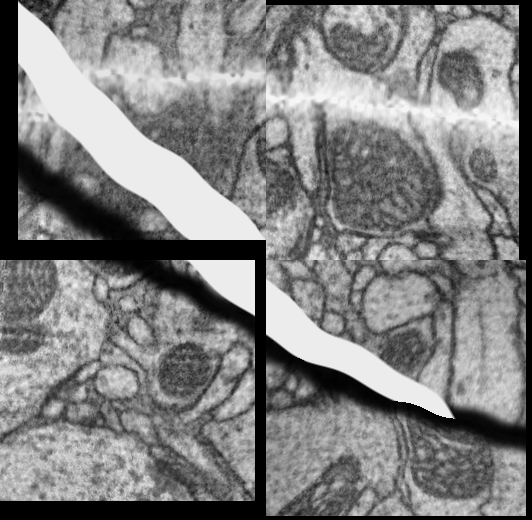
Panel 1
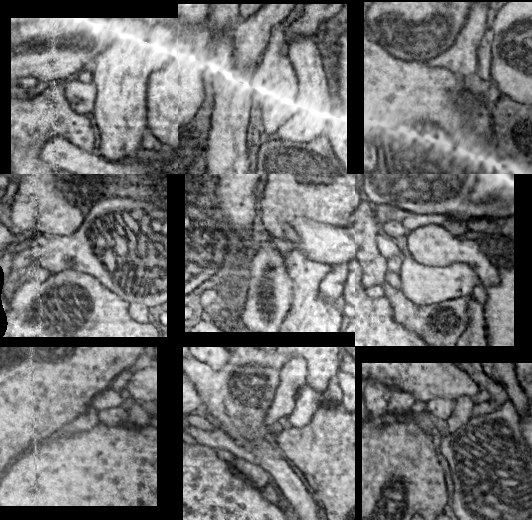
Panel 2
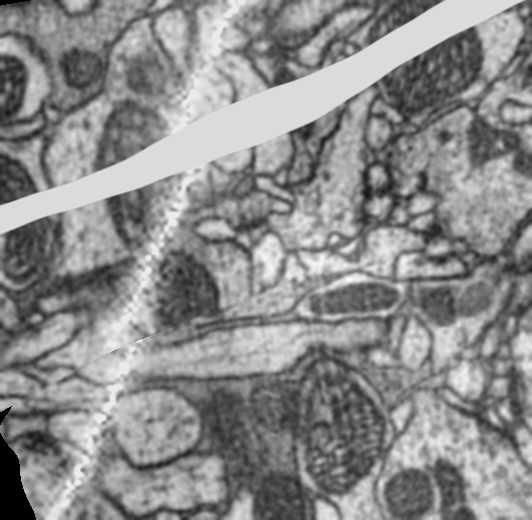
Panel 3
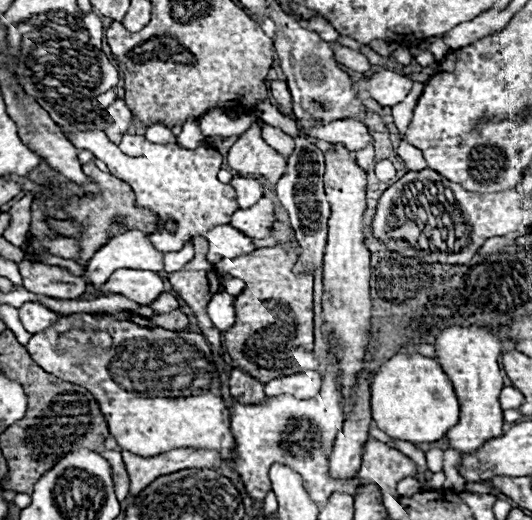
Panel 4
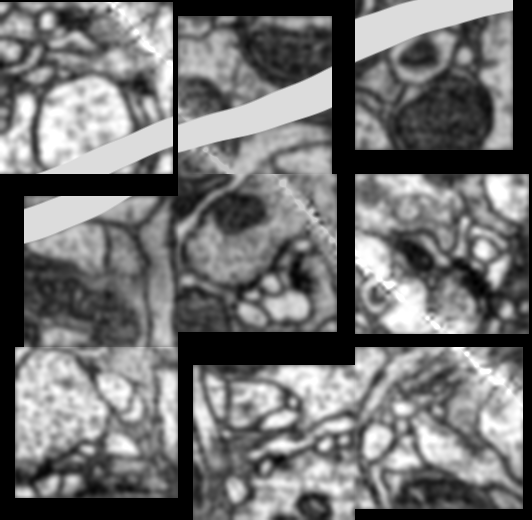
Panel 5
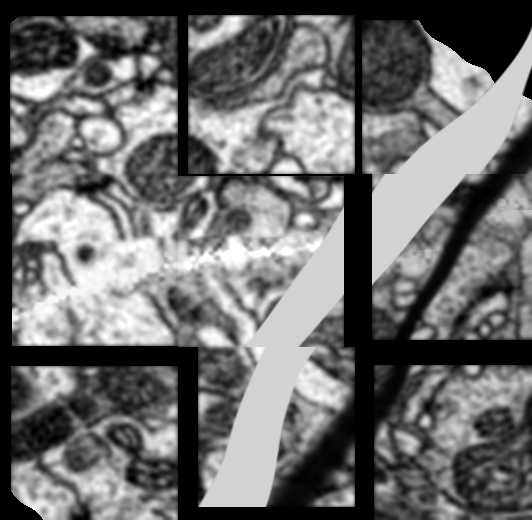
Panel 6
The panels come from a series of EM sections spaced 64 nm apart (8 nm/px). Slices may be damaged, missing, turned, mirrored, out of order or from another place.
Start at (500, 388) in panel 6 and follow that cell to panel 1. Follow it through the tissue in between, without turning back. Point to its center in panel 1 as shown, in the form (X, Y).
(288, 454)

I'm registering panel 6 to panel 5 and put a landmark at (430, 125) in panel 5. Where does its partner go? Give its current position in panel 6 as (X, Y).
(369, 69)

